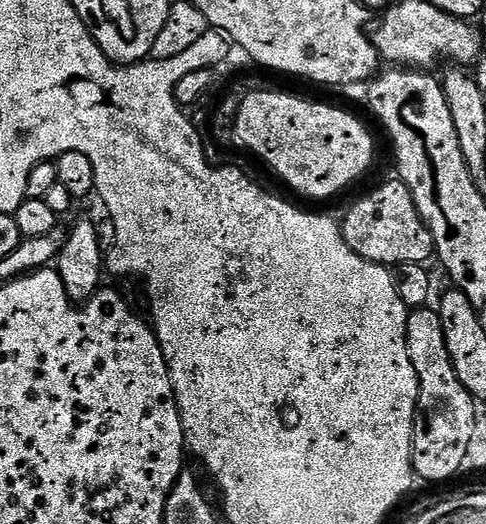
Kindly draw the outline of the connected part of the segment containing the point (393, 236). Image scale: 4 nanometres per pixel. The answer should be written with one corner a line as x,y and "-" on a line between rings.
399,180
384,182
365,198
358,199
342,218
342,229
349,248
379,266
395,268
415,262
424,264
434,254
432,237
410,196
410,188

